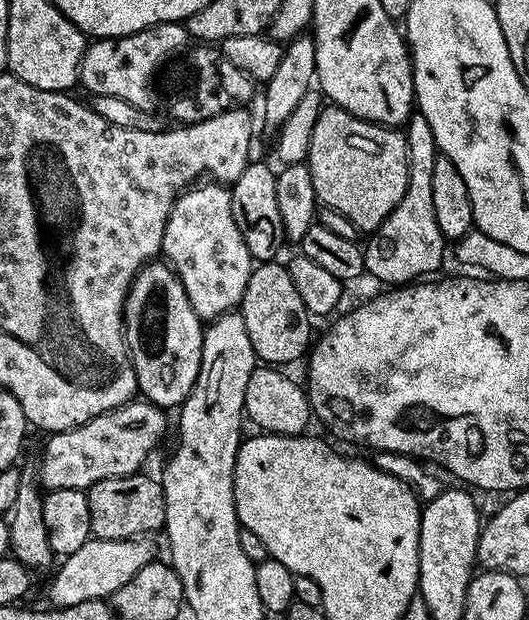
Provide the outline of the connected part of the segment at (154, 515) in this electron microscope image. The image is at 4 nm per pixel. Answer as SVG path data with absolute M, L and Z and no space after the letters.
M144 474L109 478L86 489L91 534L97 540L129 540L155 532L167 523L163 485Z

